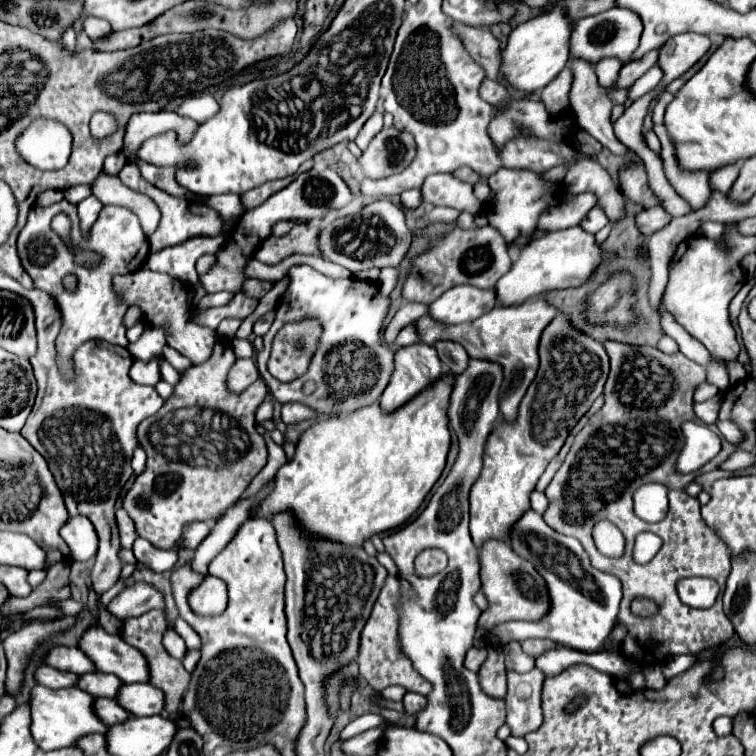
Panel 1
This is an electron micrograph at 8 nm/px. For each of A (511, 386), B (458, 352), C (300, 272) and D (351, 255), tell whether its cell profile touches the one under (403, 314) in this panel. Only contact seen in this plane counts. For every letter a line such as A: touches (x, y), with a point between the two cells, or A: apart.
A: touches (419, 317)
B: apart
C: touches (381, 339)
D: apart

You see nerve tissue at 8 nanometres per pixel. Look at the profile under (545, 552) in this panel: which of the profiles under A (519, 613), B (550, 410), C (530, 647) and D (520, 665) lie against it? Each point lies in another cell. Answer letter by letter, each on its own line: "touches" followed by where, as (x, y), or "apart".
A: touches (541, 580)
B: touches (514, 523)
C: touches (541, 638)
D: touches (511, 641)

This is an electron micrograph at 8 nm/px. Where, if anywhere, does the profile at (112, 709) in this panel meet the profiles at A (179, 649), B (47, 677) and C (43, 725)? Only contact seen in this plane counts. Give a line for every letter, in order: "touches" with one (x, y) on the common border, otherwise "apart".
A: apart
B: apart
C: touches (96, 714)

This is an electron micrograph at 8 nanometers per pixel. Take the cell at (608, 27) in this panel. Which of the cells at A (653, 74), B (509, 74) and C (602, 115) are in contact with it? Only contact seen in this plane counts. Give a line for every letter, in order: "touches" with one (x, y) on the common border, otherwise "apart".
A: apart
B: touches (569, 39)
C: touches (583, 59)

